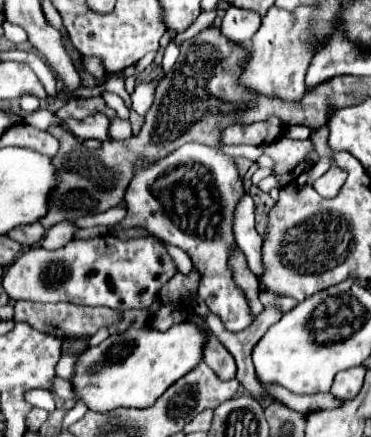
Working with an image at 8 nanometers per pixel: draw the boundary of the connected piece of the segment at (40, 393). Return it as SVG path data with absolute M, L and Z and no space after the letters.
M33 389L25 393L24 398L33 407L45 409L48 412L55 410L55 402L52 394L43 389Z

